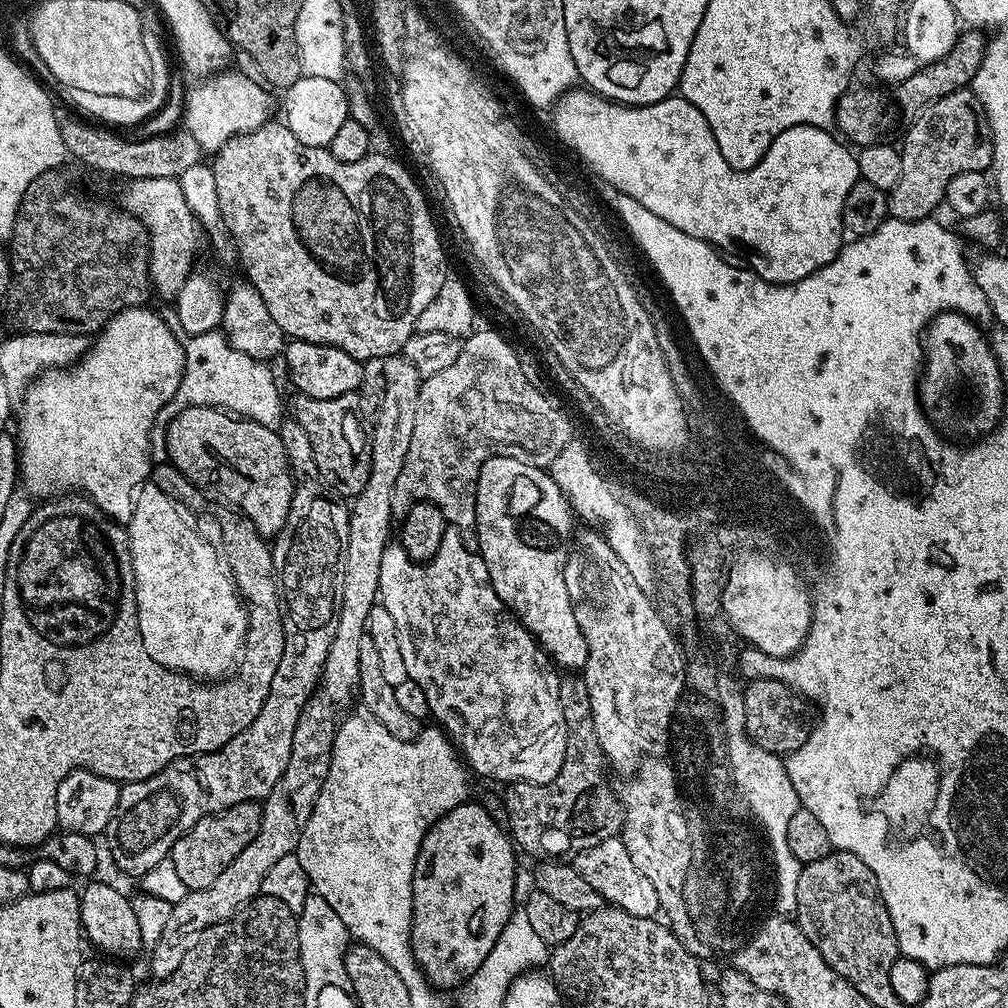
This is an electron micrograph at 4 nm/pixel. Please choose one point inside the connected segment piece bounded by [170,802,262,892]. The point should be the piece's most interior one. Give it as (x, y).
(214, 841)

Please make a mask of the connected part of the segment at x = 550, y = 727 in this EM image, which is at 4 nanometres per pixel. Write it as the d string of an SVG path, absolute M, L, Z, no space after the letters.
M449 526L442 538L442 546L432 555L427 562L412 560L399 542L389 542L382 550L382 566L380 567L379 603L394 618L394 626L398 626L398 642L402 646L402 659L406 661L406 674L409 680L418 682L425 690L434 691L440 695L444 704L449 704L460 715L460 720L465 724L464 737L461 738L459 747L462 749L463 759L473 773L485 776L488 780L508 780L522 784L548 784L562 770L562 762L568 753L569 717L564 717L564 704L560 701L560 680L556 677L557 669L547 652L536 642L536 637L512 615L512 611L498 598L494 586L490 582L490 574L486 570L486 562L479 551L468 549L464 541L465 533L455 526Z

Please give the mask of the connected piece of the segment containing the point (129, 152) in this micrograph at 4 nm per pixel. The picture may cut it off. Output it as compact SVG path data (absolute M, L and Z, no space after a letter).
M64 118L60 120L60 133L63 145L66 146L69 155L78 158L82 163L106 174L124 176L131 181L153 180L163 178L164 172L172 179L177 179L172 172L172 140L164 140L161 134L138 140L126 140L114 134L98 132L86 123L76 118Z

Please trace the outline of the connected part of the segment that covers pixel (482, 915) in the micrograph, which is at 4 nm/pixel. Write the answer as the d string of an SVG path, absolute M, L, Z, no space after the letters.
M465 802L459 804L457 808L450 811L437 821L435 827L428 831L420 853L416 859L416 869L414 870L414 882L412 883L412 942L416 950L416 957L420 962L420 967L431 978L431 981L443 989L455 989L464 983L474 974L474 970L478 970L478 966L482 966L482 962L486 962L486 954L490 954L490 950L494 950L494 944L498 942L505 926L510 922L514 911L512 903L516 900L516 852L517 845L514 843L511 835L483 808L480 804L472 804L473 802Z

